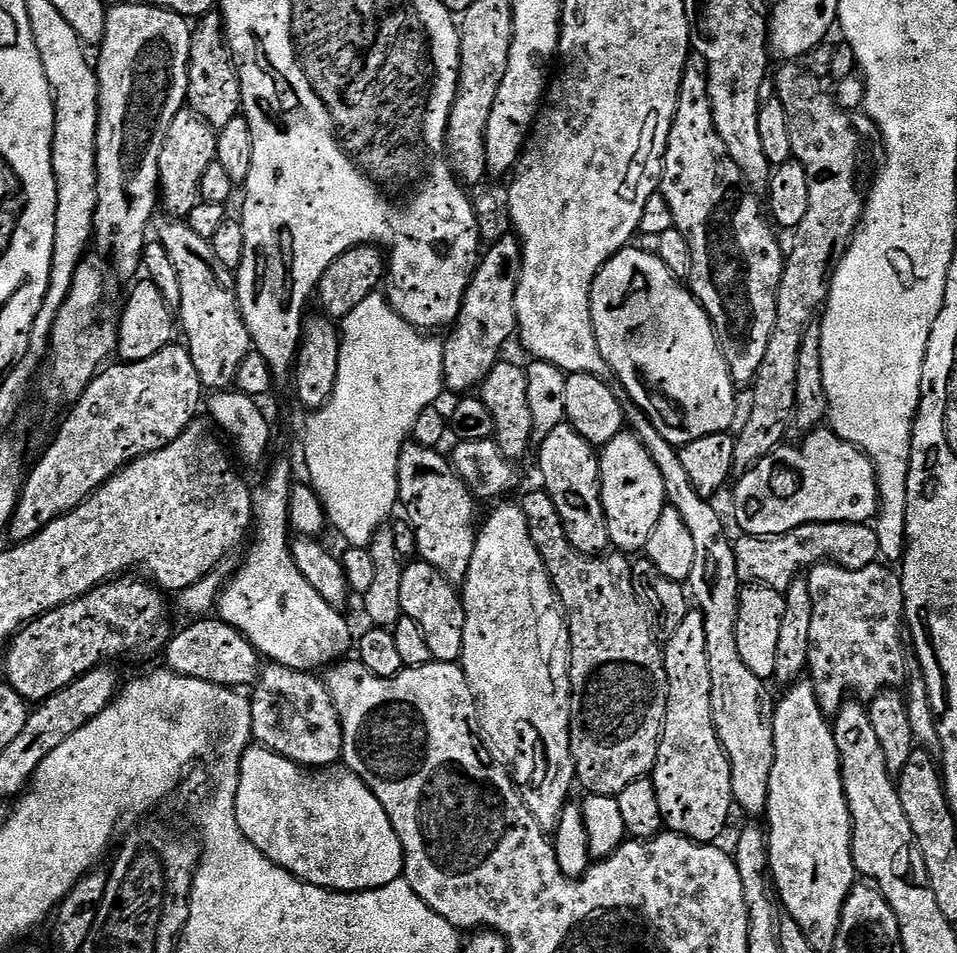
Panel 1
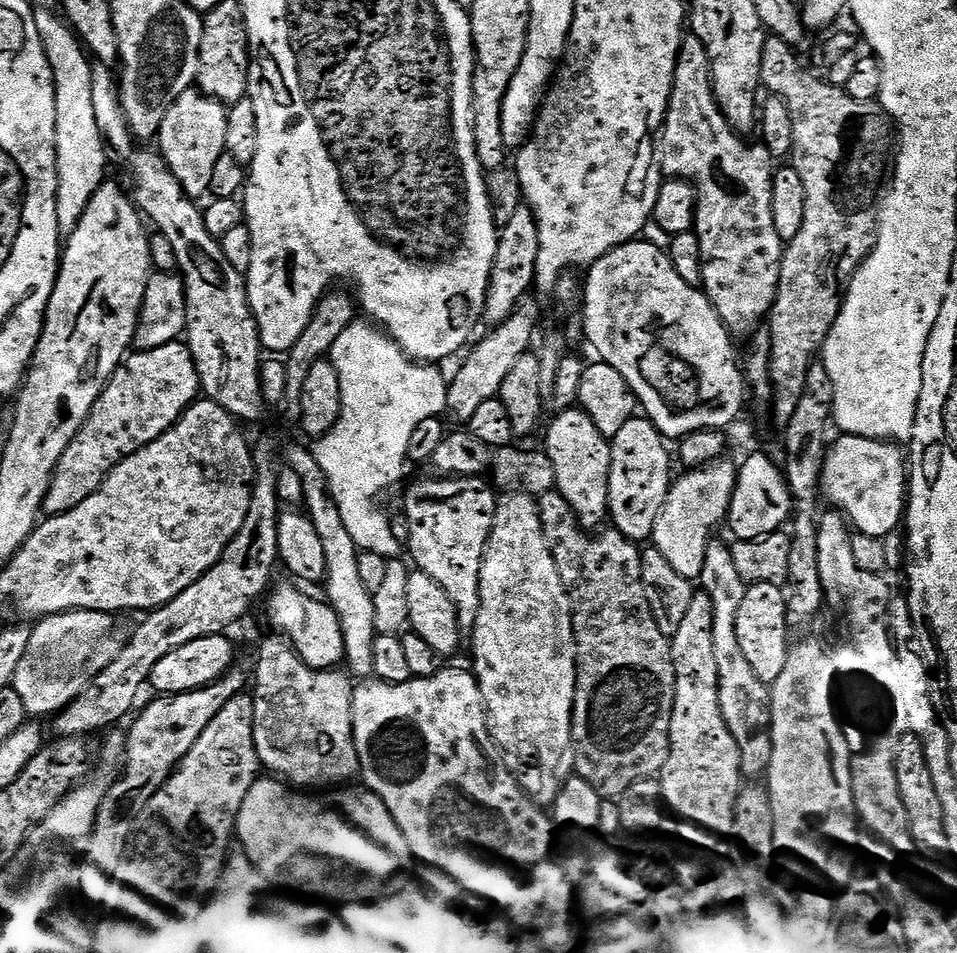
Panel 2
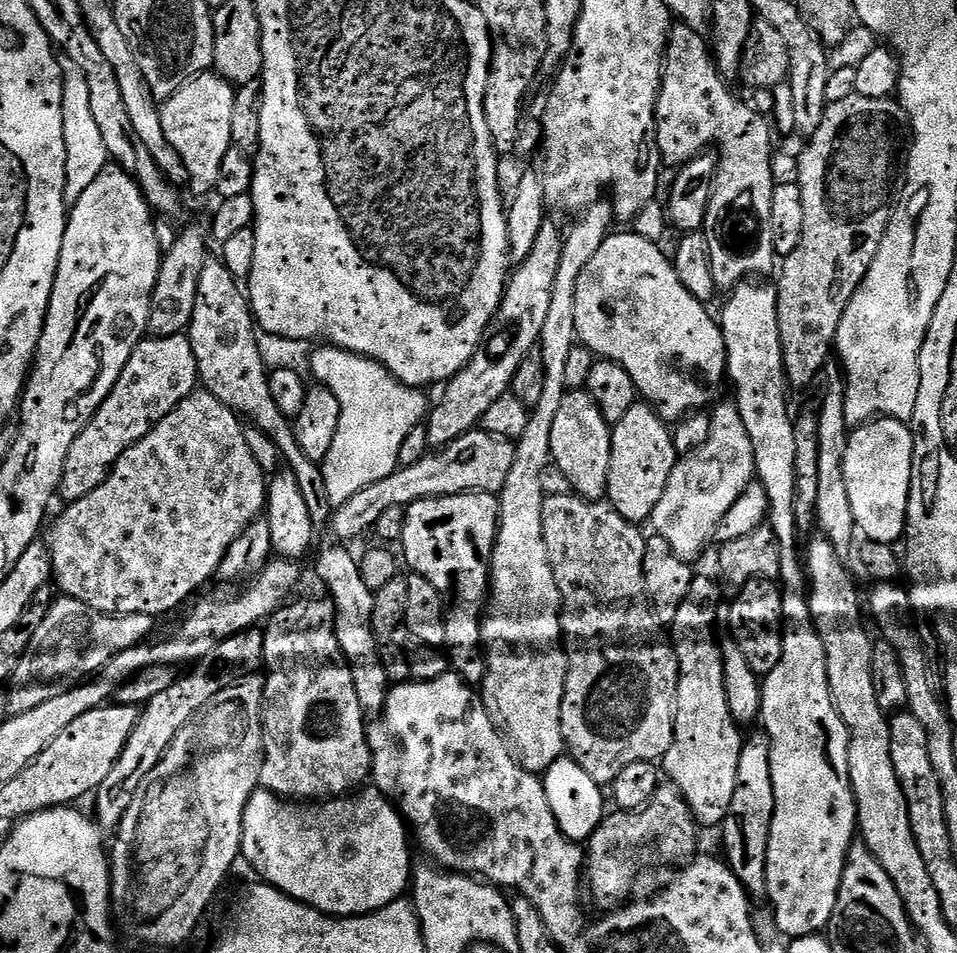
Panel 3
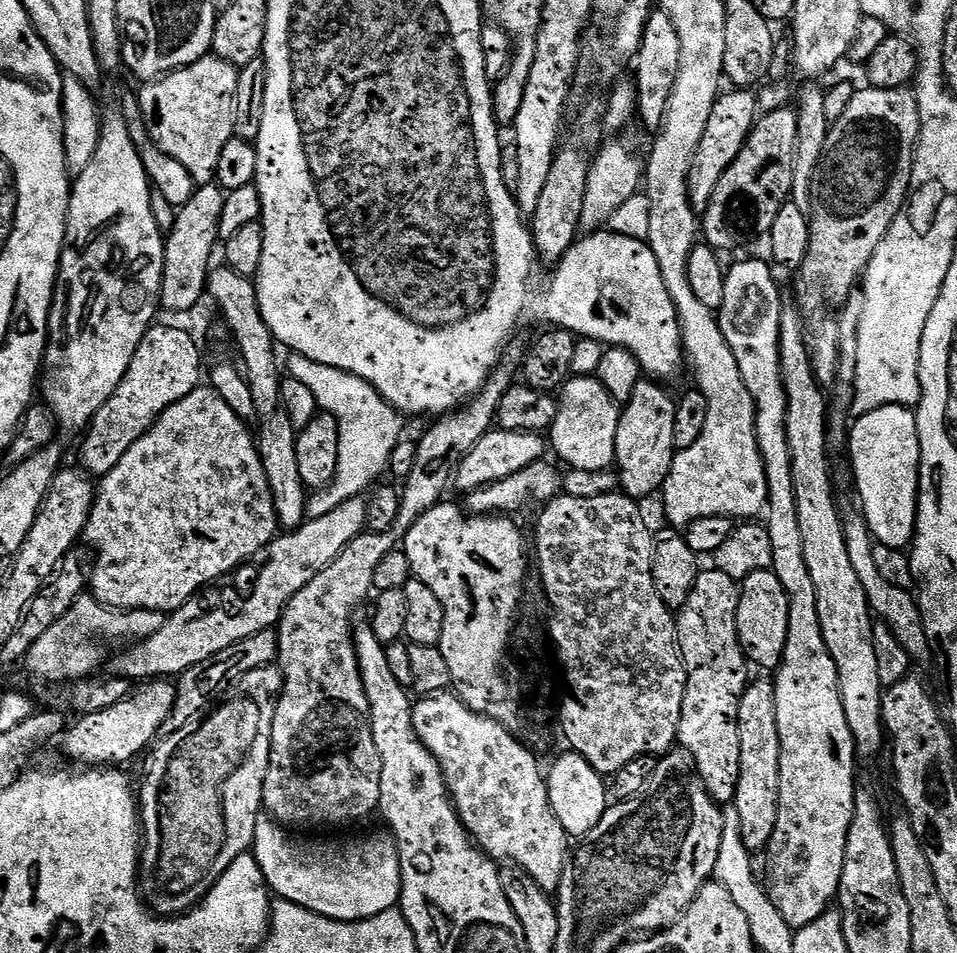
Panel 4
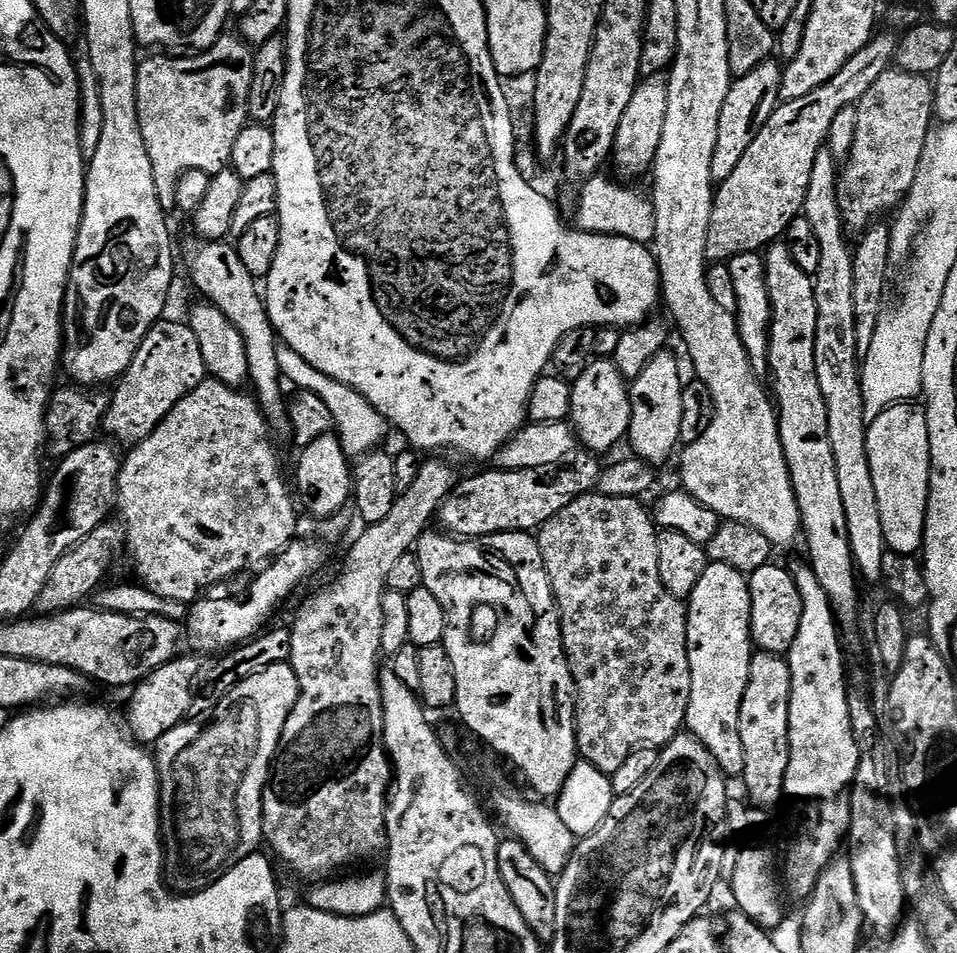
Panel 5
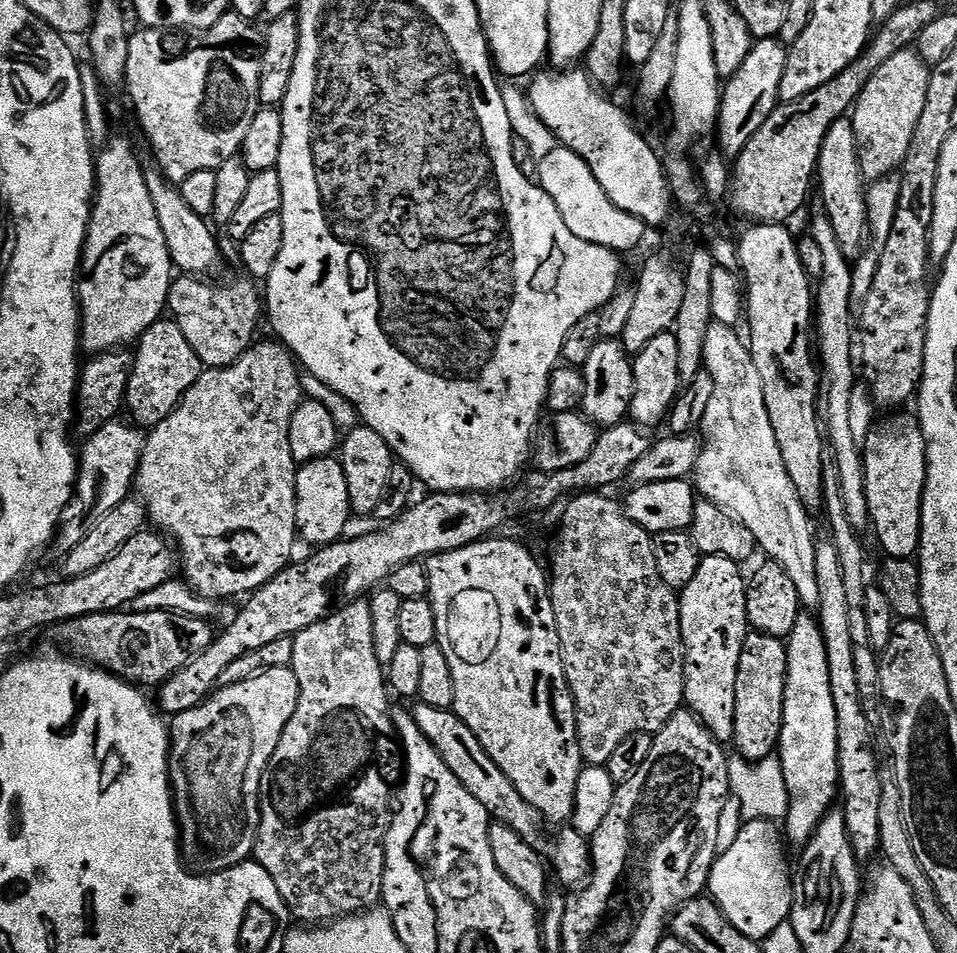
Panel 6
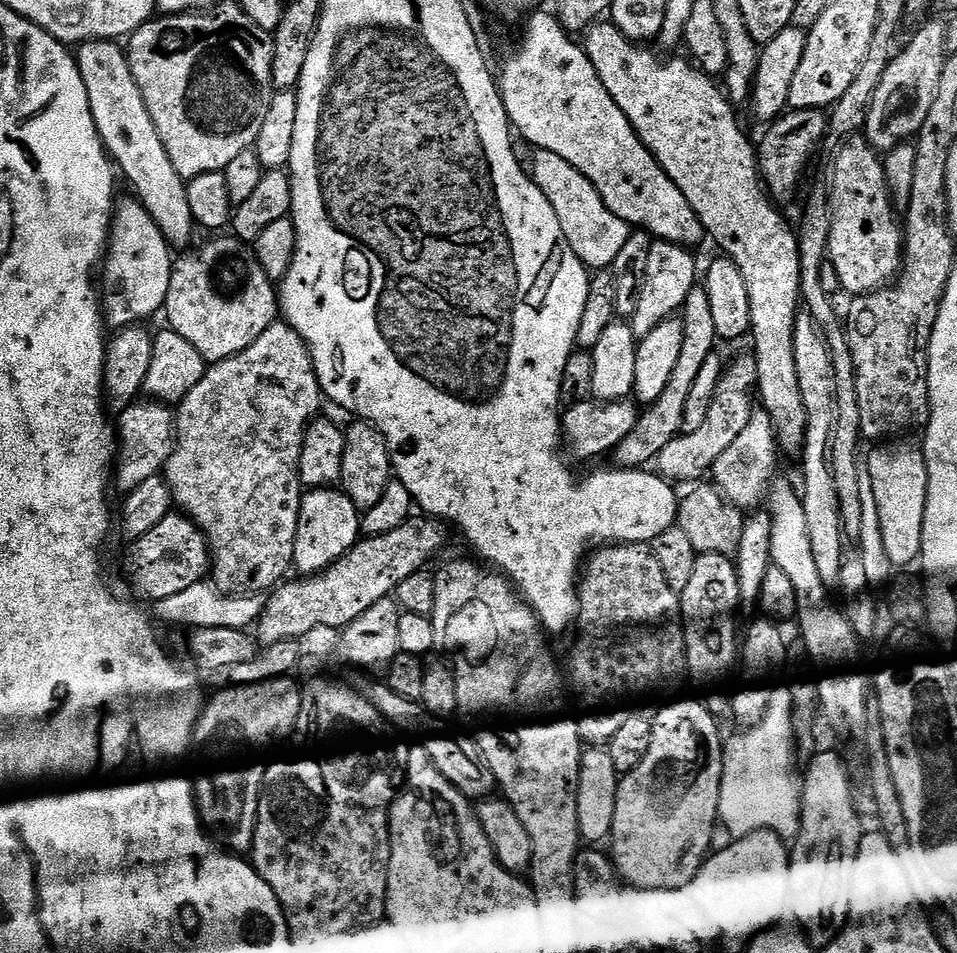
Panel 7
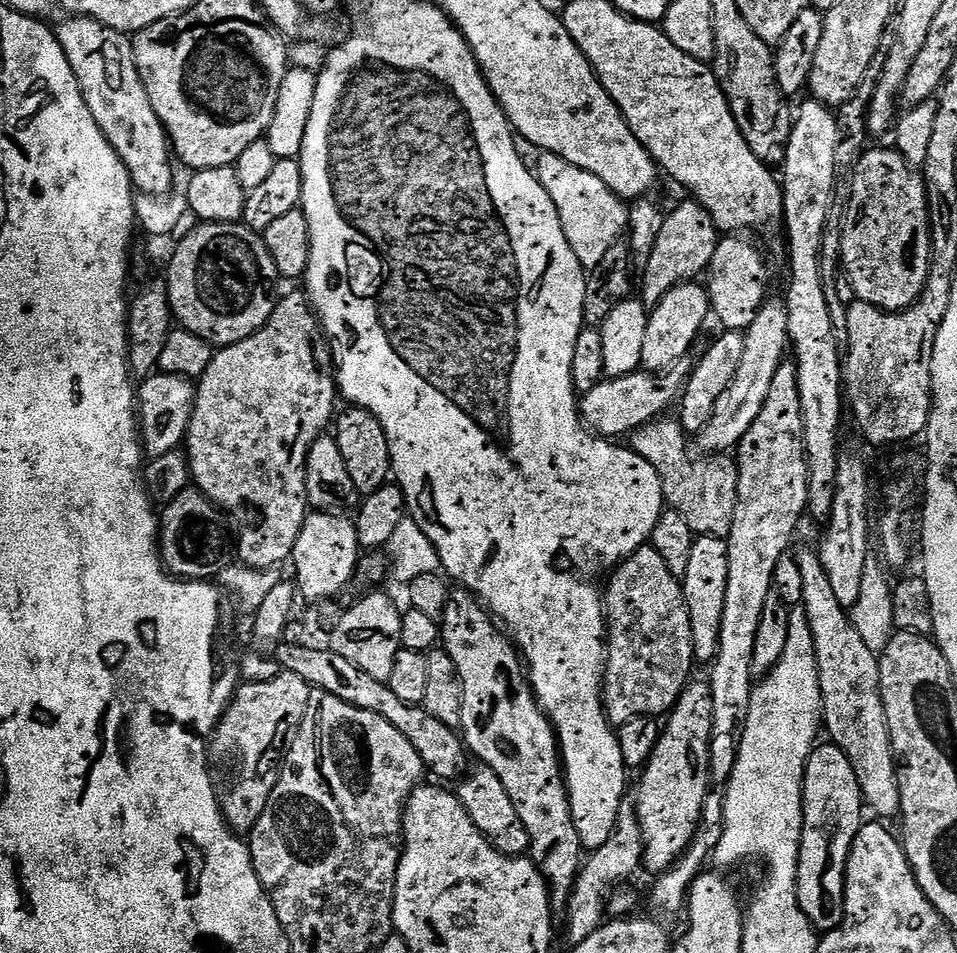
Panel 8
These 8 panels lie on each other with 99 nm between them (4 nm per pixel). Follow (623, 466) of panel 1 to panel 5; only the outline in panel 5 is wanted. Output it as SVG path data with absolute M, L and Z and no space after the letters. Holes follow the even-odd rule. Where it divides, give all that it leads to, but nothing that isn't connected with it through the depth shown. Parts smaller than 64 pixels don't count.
M671 351L659 352L650 362L646 362L646 370L638 374L638 378L630 384L630 426L626 437L627 443L632 443L632 448L639 459L649 465L657 465L658 460L671 452L672 447L680 444L678 426L682 422L682 394L685 381L680 380L680 364L670 354Z

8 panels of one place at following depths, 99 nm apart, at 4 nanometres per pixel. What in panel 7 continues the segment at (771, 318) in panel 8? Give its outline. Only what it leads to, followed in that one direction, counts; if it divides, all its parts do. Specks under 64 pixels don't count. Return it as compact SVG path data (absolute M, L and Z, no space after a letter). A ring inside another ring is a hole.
M740 356L731 361L730 367L720 378L720 384L712 399L708 416L698 426L698 430L684 432L673 438L671 442L657 454L654 464L659 475L669 482L681 480L699 480L705 474L711 473L718 458L726 452L730 442L747 426L754 411L754 393L757 391L756 357Z

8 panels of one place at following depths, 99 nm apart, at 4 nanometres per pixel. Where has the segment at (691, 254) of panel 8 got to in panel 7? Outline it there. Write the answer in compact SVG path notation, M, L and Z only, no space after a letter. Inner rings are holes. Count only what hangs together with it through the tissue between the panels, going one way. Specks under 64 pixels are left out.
M656 240L650 246L650 259L646 265L646 278L642 282L642 290L638 294L638 310L630 317L630 323L637 341L644 340L654 326L658 326L663 320L671 320L683 309L686 298L692 288L697 287L698 272L696 276L696 260L692 257L693 249L683 243L670 240Z

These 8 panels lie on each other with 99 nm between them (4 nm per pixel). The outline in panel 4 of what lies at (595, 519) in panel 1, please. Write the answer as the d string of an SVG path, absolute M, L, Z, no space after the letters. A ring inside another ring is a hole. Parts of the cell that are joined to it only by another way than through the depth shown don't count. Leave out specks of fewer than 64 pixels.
M572 376L558 393L556 417L550 429L551 451L553 448L568 463L569 469L609 471L616 462L616 439L621 411L621 405L617 404L610 390L606 390L606 386L595 376Z

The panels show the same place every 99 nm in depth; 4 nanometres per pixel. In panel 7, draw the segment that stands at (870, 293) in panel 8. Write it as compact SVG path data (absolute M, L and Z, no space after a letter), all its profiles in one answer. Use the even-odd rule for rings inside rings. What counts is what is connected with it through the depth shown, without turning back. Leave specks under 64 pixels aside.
M857 134L839 145L836 165L830 171L832 181L832 217L827 261L832 263L840 279L840 287L848 294L875 292L896 279L904 259L904 229L901 217L896 216L897 205L884 173L881 153L863 135Z

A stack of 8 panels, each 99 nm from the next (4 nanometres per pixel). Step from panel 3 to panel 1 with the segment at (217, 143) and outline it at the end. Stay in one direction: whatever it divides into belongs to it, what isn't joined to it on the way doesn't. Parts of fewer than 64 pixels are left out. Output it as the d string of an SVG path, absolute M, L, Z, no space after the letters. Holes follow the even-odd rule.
M182 110L170 122L170 130L162 142L162 154L158 154L160 171L159 195L162 197L162 208L172 218L186 218L202 201L200 186L206 166L216 163L217 129L190 110Z

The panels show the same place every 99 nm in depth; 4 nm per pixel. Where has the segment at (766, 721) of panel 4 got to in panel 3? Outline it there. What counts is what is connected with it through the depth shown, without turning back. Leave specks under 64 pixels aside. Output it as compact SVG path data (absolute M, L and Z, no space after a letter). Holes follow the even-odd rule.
M757 730L751 737L745 739L740 757L738 758L738 782L734 786L734 802L730 802L730 810L726 814L722 831L724 831L723 859L742 886L748 891L749 897L763 897L768 891L766 880L766 854L770 846L770 826L774 822L774 778L770 778L770 741L763 731Z

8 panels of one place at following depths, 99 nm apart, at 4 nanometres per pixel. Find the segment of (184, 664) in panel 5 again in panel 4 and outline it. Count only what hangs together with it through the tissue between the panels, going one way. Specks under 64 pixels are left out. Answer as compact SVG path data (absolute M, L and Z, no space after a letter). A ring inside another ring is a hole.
M171 679L141 683L122 702L106 710L81 715L77 719L80 721L63 733L64 752L80 766L128 766L124 764L130 763L148 743L151 745L161 735L175 701L176 684Z

